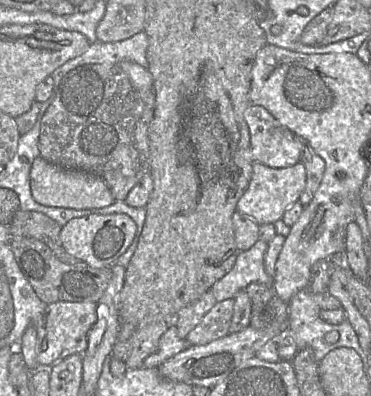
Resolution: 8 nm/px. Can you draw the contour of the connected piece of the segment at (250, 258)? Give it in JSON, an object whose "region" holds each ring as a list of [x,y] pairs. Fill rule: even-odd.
{"region":[[[258,239],[248,250],[238,252],[236,261],[231,270],[210,288],[217,302],[229,298],[234,299],[239,291],[244,290],[250,283],[253,282],[272,286],[273,277],[267,274],[264,267],[264,254],[266,249],[267,242]]]}

